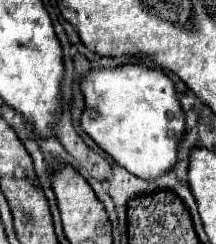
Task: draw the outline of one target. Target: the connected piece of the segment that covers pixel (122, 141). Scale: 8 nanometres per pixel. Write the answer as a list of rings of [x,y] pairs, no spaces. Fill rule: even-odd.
[[[131,62],[115,68],[91,68],[79,82],[85,110],[81,114],[81,128],[95,140],[95,144],[105,150],[119,166],[127,168],[131,174],[147,180],[157,180],[163,172],[175,164],[177,144],[183,136],[183,110],[173,88],[173,82],[155,68]]]

